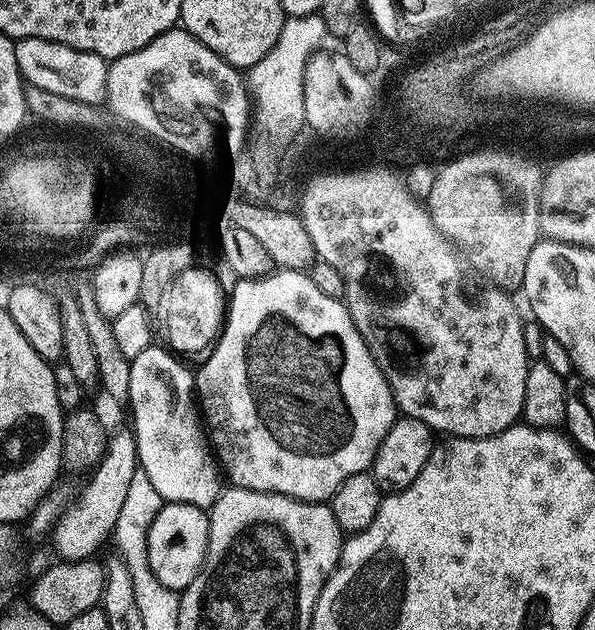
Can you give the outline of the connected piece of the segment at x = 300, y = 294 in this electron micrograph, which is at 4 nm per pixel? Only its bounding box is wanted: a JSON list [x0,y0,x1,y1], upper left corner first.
[194,268,397,502]

